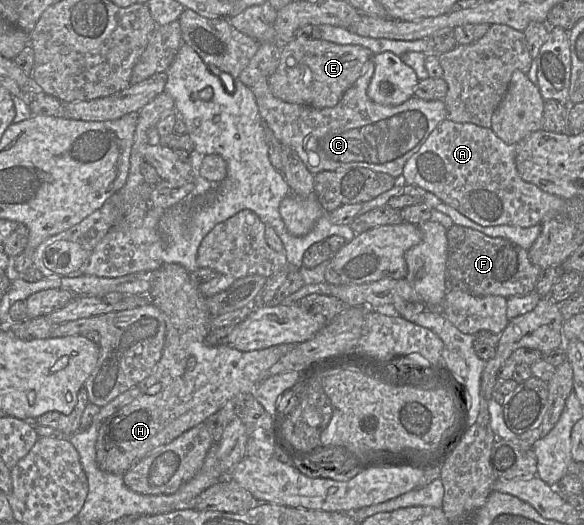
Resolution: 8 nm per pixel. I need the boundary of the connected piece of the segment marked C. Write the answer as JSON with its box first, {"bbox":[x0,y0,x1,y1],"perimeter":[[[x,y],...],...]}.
{"bbox":[250,59,446,179],"perimeter":[[[370,59],[366,63],[366,71],[347,89],[338,104],[328,108],[289,103],[275,97],[269,87],[269,77],[261,77],[250,88],[255,95],[259,113],[265,124],[281,144],[291,147],[298,154],[312,174],[325,170],[364,167],[398,179],[403,174],[408,159],[419,150],[434,128],[446,119],[446,106],[443,100],[427,101],[416,96],[397,106],[375,103],[367,95],[374,68],[374,63]]]}

